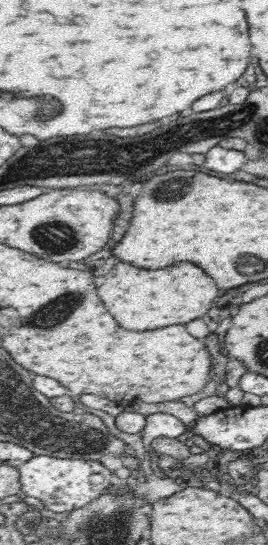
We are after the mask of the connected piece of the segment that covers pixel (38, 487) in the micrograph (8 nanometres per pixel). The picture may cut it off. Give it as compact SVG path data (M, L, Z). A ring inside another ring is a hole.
M35 455L19 468L21 491L40 506L56 513L71 512L94 501L110 485L112 472L99 461Z

